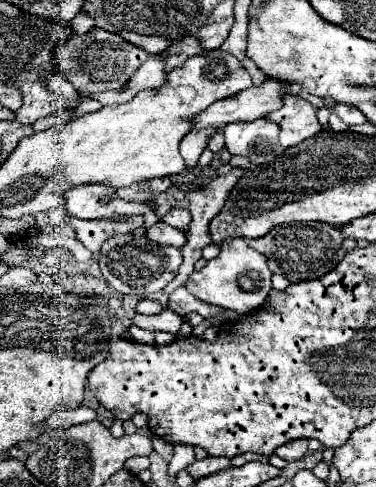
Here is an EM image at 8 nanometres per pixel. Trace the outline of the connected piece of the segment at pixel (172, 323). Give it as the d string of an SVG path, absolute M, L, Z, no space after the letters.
M164 308L156 316L142 316L142 314L136 312L132 316L132 324L136 324L138 328L146 328L146 330L162 330L162 332L176 334L180 330L180 326L182 326L182 318L174 310Z

